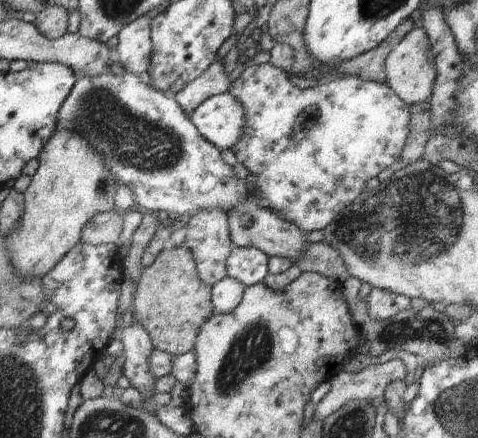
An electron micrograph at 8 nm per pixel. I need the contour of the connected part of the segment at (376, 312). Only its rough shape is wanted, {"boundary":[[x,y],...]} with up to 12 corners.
{"boundary":[[373,287],[367,314],[384,321],[409,309],[411,299]]}

